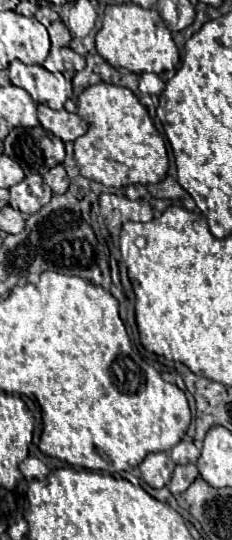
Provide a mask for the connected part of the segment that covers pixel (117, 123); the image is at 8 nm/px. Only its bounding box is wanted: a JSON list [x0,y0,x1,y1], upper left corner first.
[75,82,165,188]

